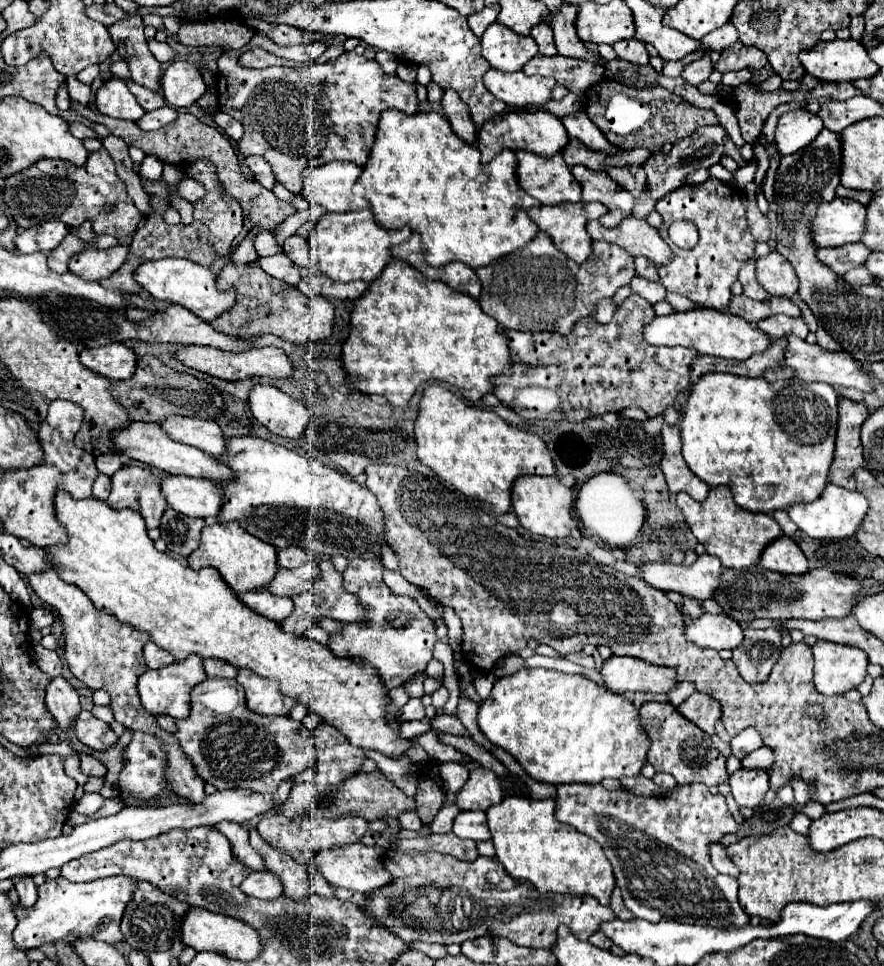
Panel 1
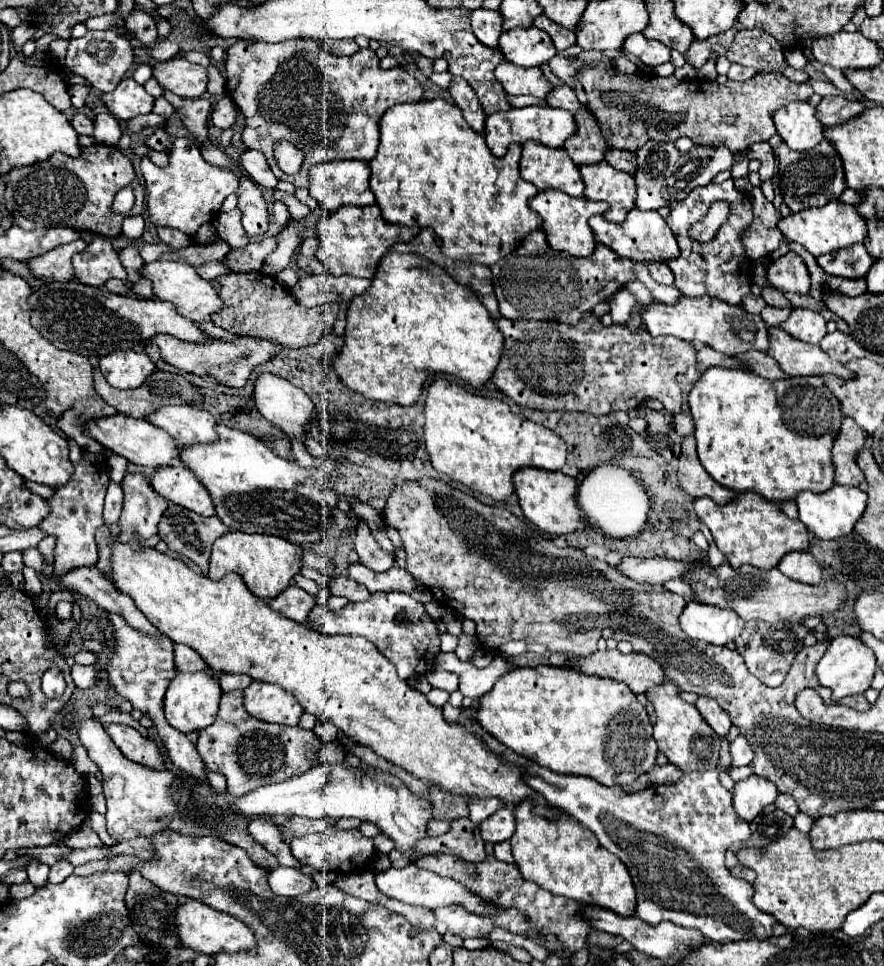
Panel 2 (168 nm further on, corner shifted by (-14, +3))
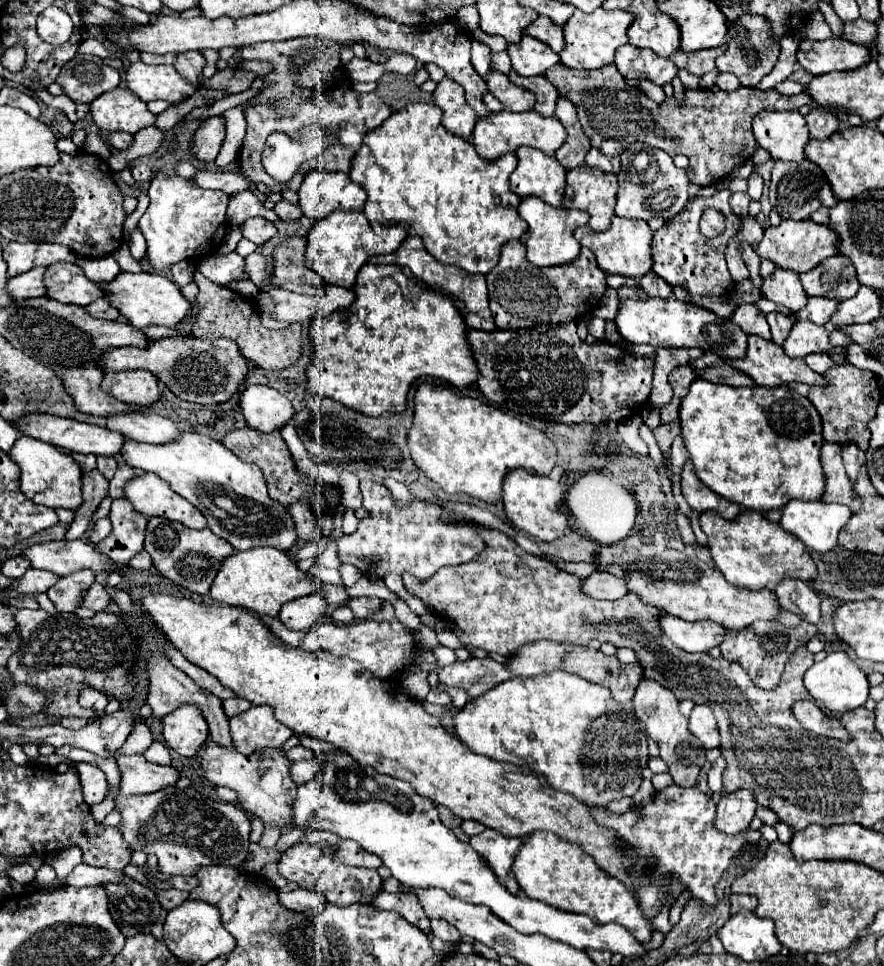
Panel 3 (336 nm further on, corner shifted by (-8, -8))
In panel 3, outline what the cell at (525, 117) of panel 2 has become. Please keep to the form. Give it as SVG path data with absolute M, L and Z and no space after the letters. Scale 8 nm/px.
M498 111L498 113L488 113L486 117L480 117L474 127L474 147L484 159L496 159L504 153L514 153L518 147L528 145L534 149L540 149L546 155L554 155L556 149L566 141L566 129L560 125L556 117L544 117L538 111L524 111L524 113L514 113L514 111Z

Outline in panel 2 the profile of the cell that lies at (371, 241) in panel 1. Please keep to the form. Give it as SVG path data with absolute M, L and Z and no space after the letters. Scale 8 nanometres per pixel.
M376 204L362 206L362 208L342 206L334 214L328 214L318 222L318 240L320 240L318 258L322 260L322 264L326 266L326 270L330 274L336 274L336 276L350 274L350 276L358 276L358 278L374 278L380 260L388 254L388 250L396 242L399 242L402 228L404 226L415 228L413 236L422 228L420 218L416 218L416 220L414 220L414 216L408 216L408 218L410 218L410 220L406 220L408 224L390 224L382 218L380 208Z

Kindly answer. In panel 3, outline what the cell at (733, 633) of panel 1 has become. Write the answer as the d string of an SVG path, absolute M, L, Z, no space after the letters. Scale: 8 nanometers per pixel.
M660 617L660 629L682 651L708 651L724 641L724 627L714 621L680 621L680 617Z

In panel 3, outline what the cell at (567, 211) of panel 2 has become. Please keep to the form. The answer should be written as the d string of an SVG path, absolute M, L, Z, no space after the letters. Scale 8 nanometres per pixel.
M524 197L518 205L518 215L528 223L528 261L536 267L550 267L550 265L566 265L574 261L580 253L580 243L574 239L574 229L588 223L588 215L580 213L578 209L564 209L552 207L536 197Z

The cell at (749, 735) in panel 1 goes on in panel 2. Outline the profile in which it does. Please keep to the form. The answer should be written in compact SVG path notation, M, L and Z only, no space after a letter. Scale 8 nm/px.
M742 734L732 742L730 750L732 750L732 766L748 766L754 758L754 748Z

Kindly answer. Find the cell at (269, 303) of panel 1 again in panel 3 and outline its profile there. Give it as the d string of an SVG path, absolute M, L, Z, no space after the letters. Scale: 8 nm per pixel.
M196 268L196 285L200 287L200 293L196 297L198 305L198 315L192 317L192 335L200 339L232 339L238 343L238 351L242 353L244 359L252 361L256 367L268 369L268 371L278 371L290 367L298 357L302 349L302 333L300 333L300 323L292 323L284 331L272 331L266 329L260 323L260 315L254 307L252 299L246 299L238 293L232 293L212 281L208 281L204 275L198 273Z

